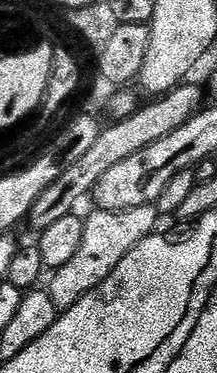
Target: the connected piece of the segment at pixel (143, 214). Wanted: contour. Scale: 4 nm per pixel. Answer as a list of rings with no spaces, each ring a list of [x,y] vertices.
[[[156,204],[135,207],[118,213],[97,209],[90,217],[86,216],[83,243],[79,243],[79,251],[75,251],[71,263],[55,270],[50,276],[53,278],[50,279],[49,285],[47,284],[47,291],[57,310],[70,309],[75,303],[79,303],[79,299],[83,299],[83,295],[87,295],[99,283],[103,283],[103,279],[107,279],[111,275],[111,271],[115,271],[115,267],[119,267],[121,260],[141,240],[156,230],[153,228],[157,225],[157,219],[159,220],[159,212]]]

